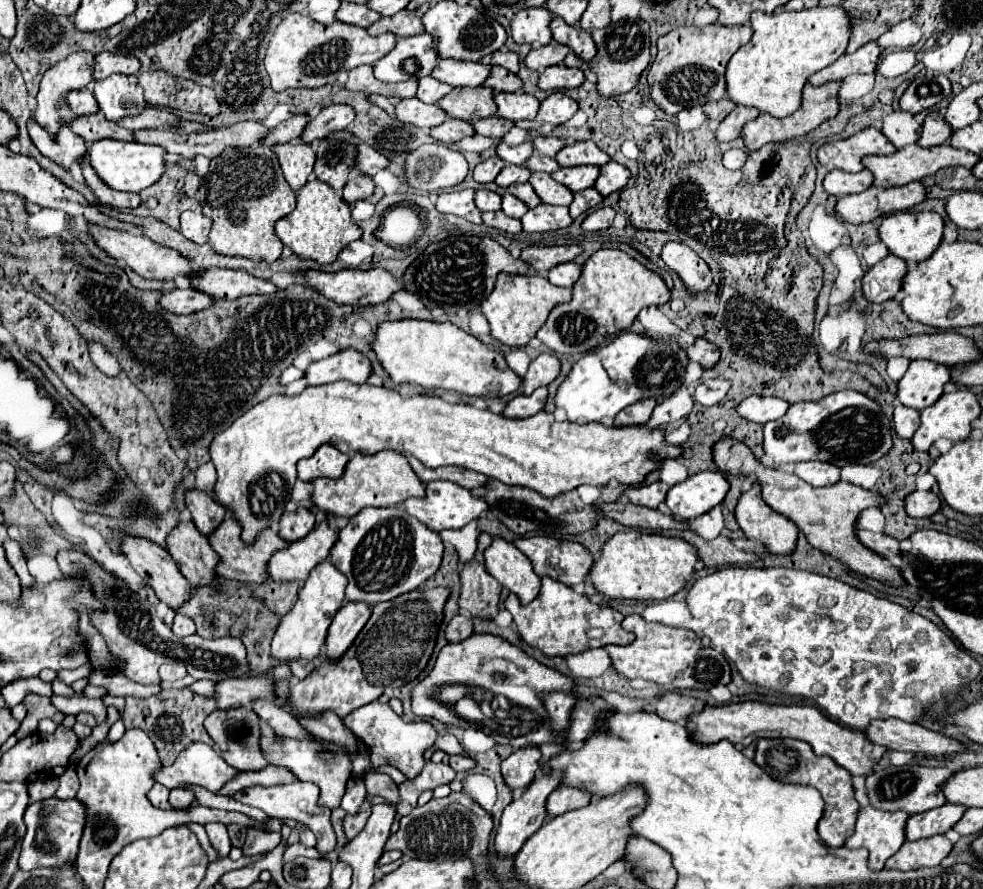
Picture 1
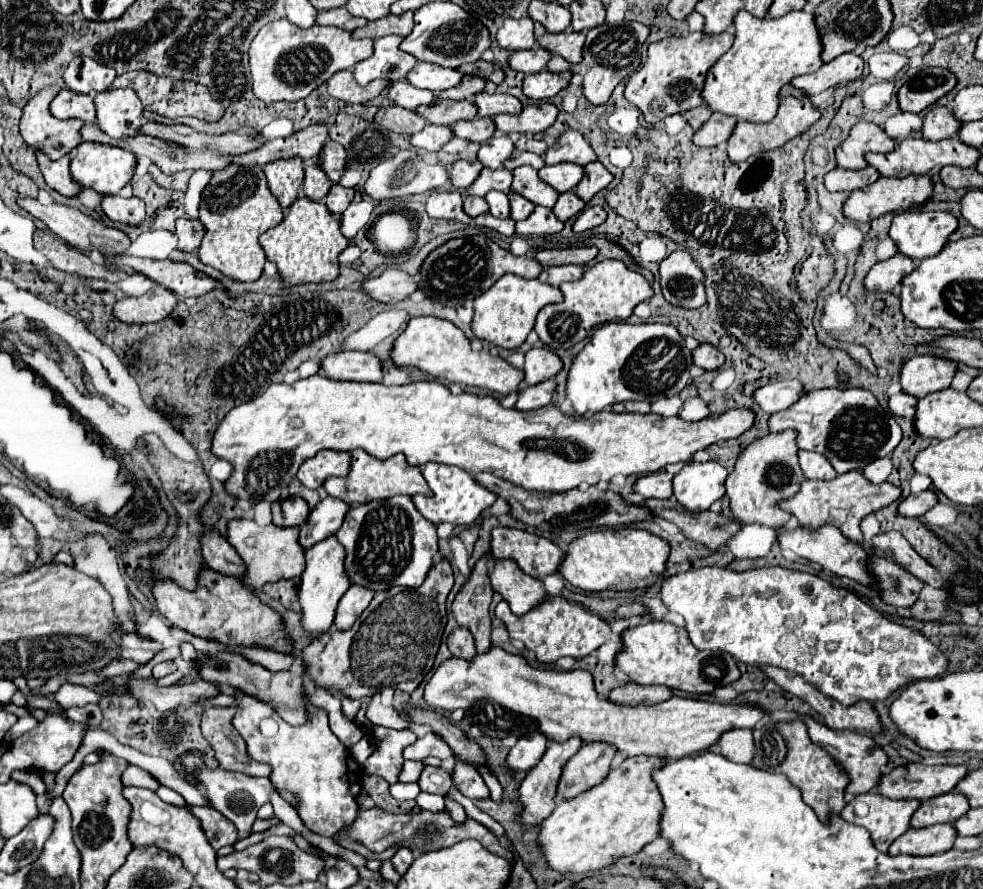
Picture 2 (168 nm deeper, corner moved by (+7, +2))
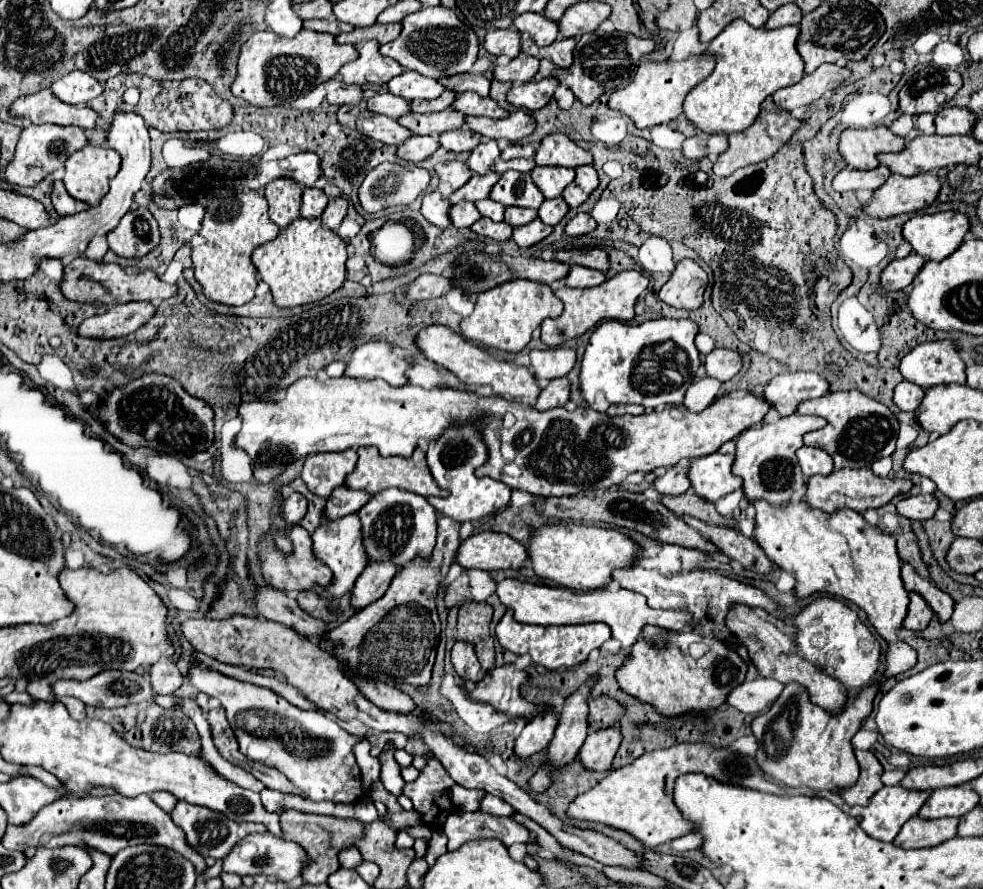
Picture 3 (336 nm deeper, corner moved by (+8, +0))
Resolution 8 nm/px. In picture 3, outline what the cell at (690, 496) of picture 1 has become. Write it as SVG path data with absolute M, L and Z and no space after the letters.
M712 453L692 461L688 469L688 479L692 491L704 501L718 501L734 489L740 489L740 479L732 475L734 455Z

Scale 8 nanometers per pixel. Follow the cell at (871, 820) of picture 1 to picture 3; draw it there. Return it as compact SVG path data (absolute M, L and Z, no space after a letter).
M898 785L882 787L868 805L850 807L848 815L854 817L870 837L892 843L902 825L920 811L926 799L926 791L902 791Z

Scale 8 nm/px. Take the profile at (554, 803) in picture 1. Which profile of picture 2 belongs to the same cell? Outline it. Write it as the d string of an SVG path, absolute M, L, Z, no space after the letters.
M587 743L583 745L565 765L561 781L559 781L559 793L563 793L567 799L577 797L579 793L589 791L597 783L605 779L605 775L611 769L611 761L615 757L617 749L609 743Z

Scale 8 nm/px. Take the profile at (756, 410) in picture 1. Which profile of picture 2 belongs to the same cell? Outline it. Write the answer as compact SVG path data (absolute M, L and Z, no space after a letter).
M783 379L769 383L755 391L755 401L765 413L777 413L789 409L803 393L803 385L797 379Z

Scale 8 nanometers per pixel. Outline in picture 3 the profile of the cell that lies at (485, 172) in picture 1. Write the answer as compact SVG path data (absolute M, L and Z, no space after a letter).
M446 161L446 163L438 163L436 173L440 177L440 181L448 181L452 185L452 189L460 189L462 185L468 183L468 179L472 177L472 171L466 167L466 163L462 161Z

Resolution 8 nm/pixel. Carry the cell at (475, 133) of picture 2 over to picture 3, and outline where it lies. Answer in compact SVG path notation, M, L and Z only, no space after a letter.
M456 129L456 131L446 131L440 135L440 145L448 151L472 151L480 143L482 135L470 129Z

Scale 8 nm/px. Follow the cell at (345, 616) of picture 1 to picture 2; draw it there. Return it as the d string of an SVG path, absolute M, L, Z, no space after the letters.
M351 585L339 601L337 615L335 615L335 627L349 629L355 623L355 619L367 609L373 595L375 593L371 589L365 589L363 585Z

